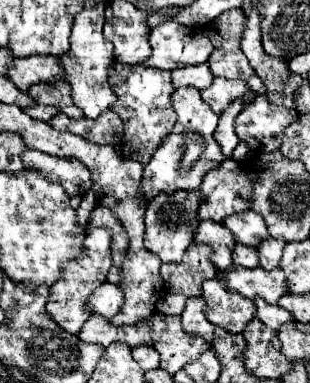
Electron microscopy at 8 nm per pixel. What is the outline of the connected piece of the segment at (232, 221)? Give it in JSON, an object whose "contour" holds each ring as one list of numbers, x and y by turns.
{"contour":[[250,210,228,216,222,224,232,232,234,240,244,246,256,248,262,240,266,240,270,236,266,232,266,224,264,224,262,216,258,216,256,212,250,212]]}

